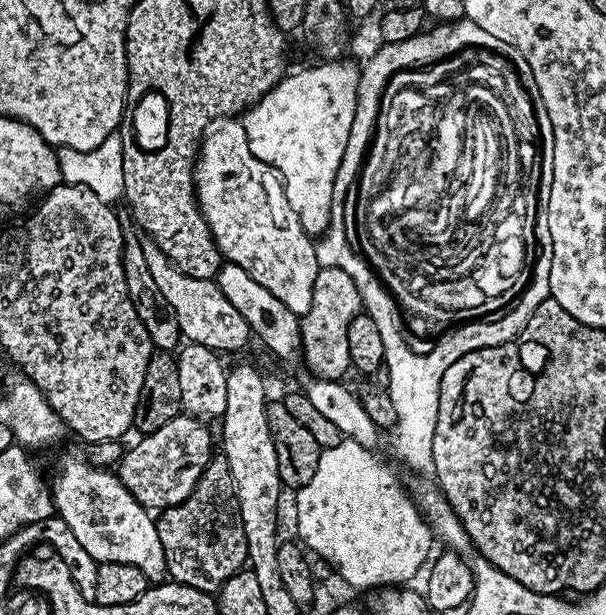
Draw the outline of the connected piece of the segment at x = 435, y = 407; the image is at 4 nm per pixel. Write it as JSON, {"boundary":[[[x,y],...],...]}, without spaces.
{"boundary":[[[465,18],[456,22],[445,22],[440,26],[433,26],[430,32],[428,32],[428,30],[422,30],[417,35],[407,40],[407,48],[400,46],[401,50],[399,50],[397,44],[386,43],[384,46],[381,46],[375,56],[371,57],[364,65],[363,71],[361,72],[361,81],[357,87],[357,109],[355,110],[355,122],[351,126],[351,138],[347,138],[347,150],[341,159],[341,165],[337,171],[335,186],[333,187],[333,201],[329,207],[329,227],[325,229],[323,235],[316,241],[318,265],[323,268],[338,268],[339,270],[343,270],[343,274],[350,276],[359,290],[364,311],[375,322],[375,326],[379,326],[379,335],[383,338],[383,350],[385,351],[384,365],[390,370],[390,384],[387,389],[387,394],[391,398],[391,402],[395,402],[395,414],[397,415],[397,427],[392,429],[391,432],[393,444],[397,447],[397,452],[401,455],[402,462],[405,463],[407,467],[414,468],[417,474],[429,474],[432,473],[433,470],[433,439],[435,438],[435,422],[439,414],[439,386],[441,385],[441,379],[447,370],[447,366],[451,366],[451,362],[455,362],[463,354],[475,351],[476,348],[493,348],[497,344],[506,344],[509,340],[514,339],[517,333],[524,328],[525,323],[527,323],[538,309],[540,309],[537,307],[539,307],[544,300],[548,301],[550,299],[549,275],[551,274],[551,254],[553,253],[553,247],[551,246],[551,230],[546,230],[545,232],[491,232],[489,244],[507,244],[507,246],[505,246],[505,264],[477,264],[477,258],[475,258],[473,264],[469,266],[469,276],[459,276],[459,274],[455,274],[455,276],[445,276],[445,278],[441,278],[441,276],[437,276],[437,274],[429,274],[429,272],[425,272],[425,270],[419,268],[419,266],[411,266],[411,264],[407,266],[405,262],[403,262],[403,266],[397,266],[397,262],[391,264],[391,254],[389,254],[387,250],[385,250],[385,254],[381,252],[381,260],[379,260],[379,262],[369,260],[369,250],[367,250],[367,260],[363,260],[363,252],[351,252],[351,244],[347,242],[347,236],[349,236],[349,216],[355,216],[355,214],[353,214],[353,190],[355,190],[353,176],[355,176],[355,172],[357,172],[357,164],[359,164],[363,146],[365,146],[365,142],[367,142],[367,136],[369,136],[369,132],[371,132],[371,122],[375,120],[373,114],[375,114],[377,94],[379,94],[379,90],[381,90],[381,86],[383,86],[385,76],[387,76],[391,70],[395,70],[395,68],[399,68],[399,66],[403,66],[403,64],[407,64],[407,62],[411,62],[411,60],[415,60],[415,58],[433,58],[433,56],[445,54],[445,52],[447,52],[445,48],[453,48],[455,42],[461,38],[461,34],[465,34]]]}

